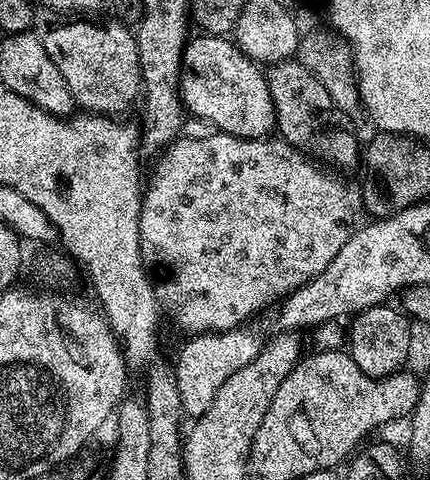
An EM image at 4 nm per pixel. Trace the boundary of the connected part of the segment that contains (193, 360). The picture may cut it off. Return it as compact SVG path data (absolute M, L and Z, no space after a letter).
M252 327L230 329L224 333L200 333L186 338L179 358L173 361L173 376L179 384L179 394L183 404L183 412L188 418L199 417L209 411L209 403L213 403L213 395L221 391L221 383L233 375L233 371L241 371L245 363L253 363L263 349L264 335Z

